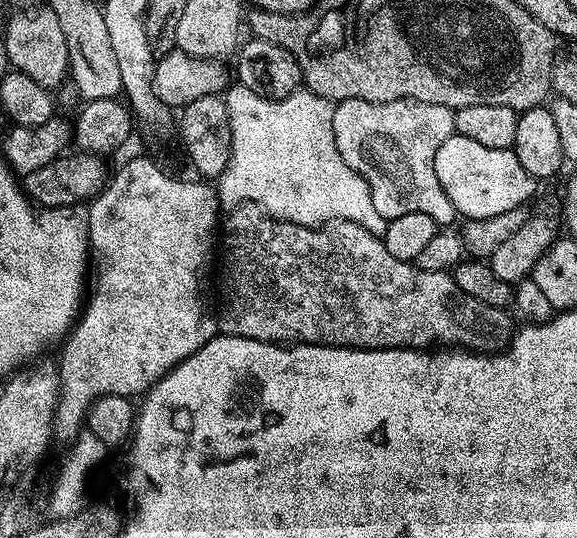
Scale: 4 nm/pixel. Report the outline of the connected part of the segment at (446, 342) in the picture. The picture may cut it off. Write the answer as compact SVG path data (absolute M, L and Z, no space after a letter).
M244 203L236 205L231 213L221 221L221 249L223 245L223 294L219 297L217 308L217 329L228 337L248 337L258 341L272 343L298 343L300 345L336 345L342 349L426 349L432 347L462 347L468 351L499 351L510 342L513 336L512 314L510 312L489 307L481 303L481 299L473 299L473 295L465 295L457 287L454 276L450 272L425 271L418 265L402 261L385 251L382 236L365 231L352 221L325 221L318 227L310 225L294 225L288 221L279 221L269 216L259 205Z

